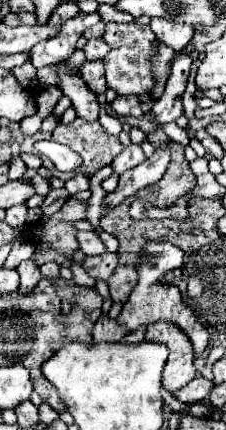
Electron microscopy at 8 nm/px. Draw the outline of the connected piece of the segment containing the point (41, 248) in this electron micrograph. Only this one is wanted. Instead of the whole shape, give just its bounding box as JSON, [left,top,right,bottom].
[25,199,87,267]

